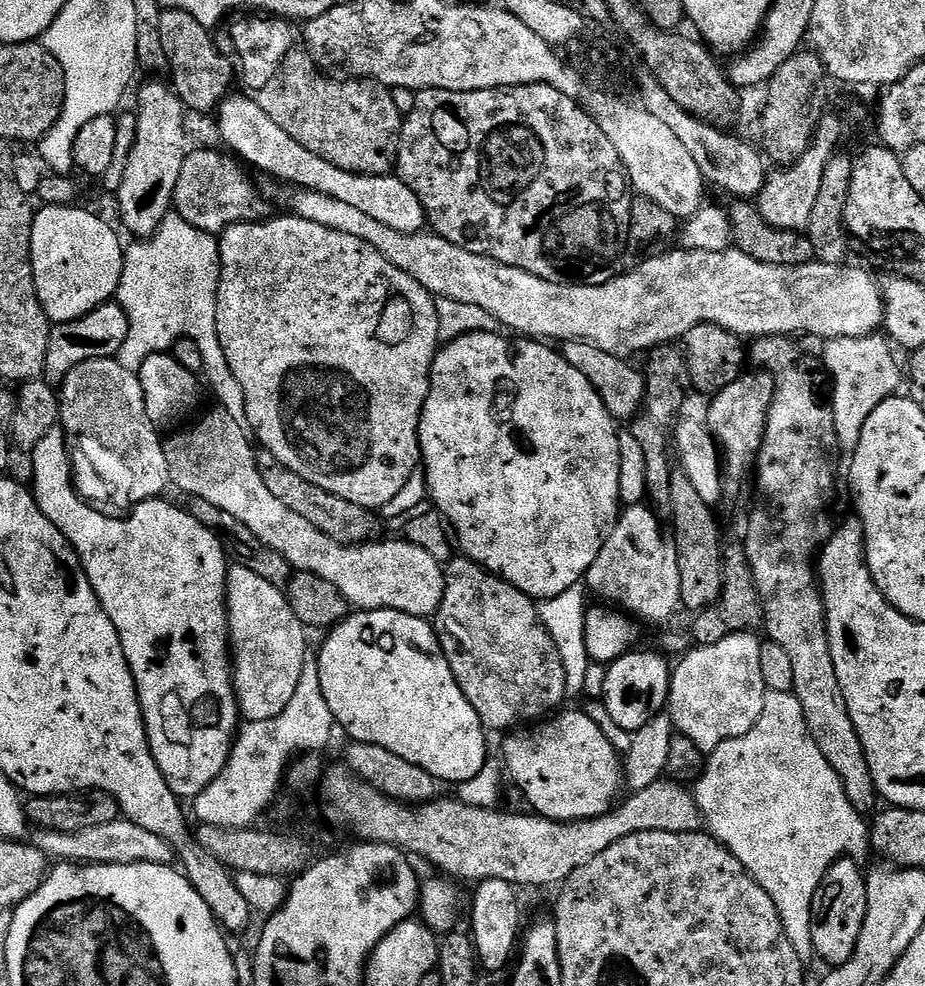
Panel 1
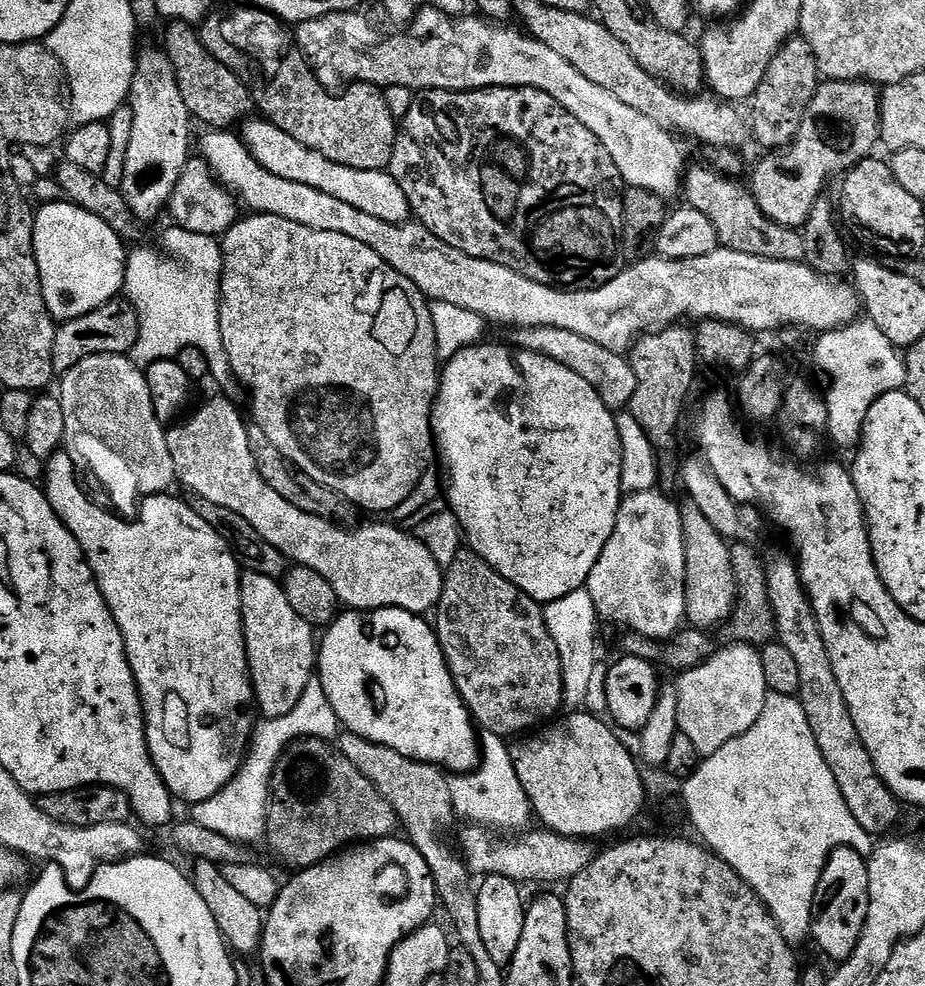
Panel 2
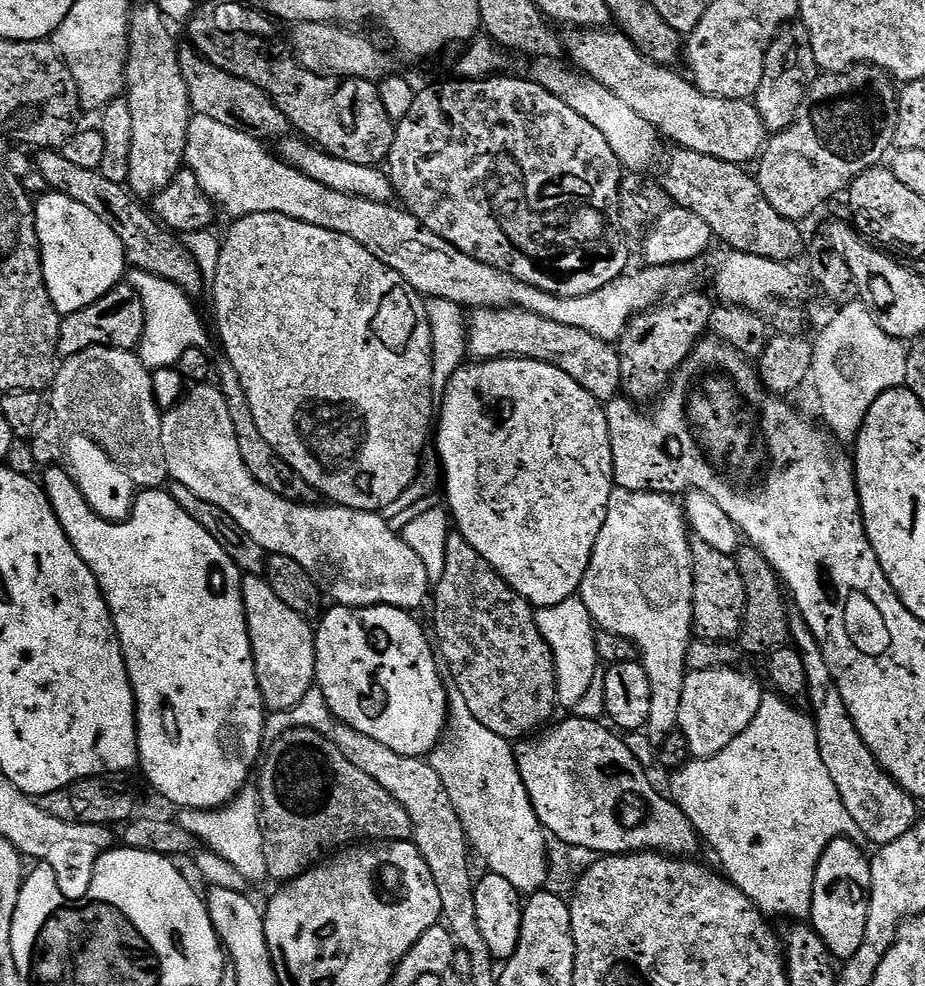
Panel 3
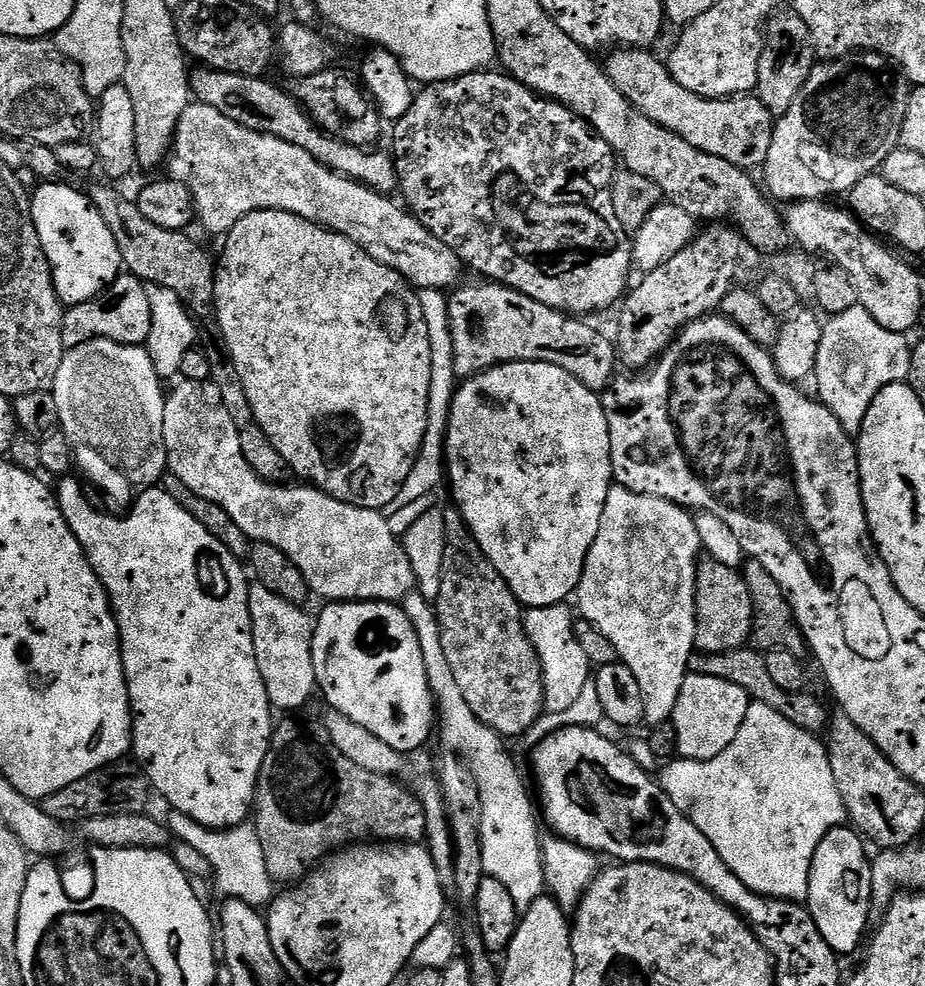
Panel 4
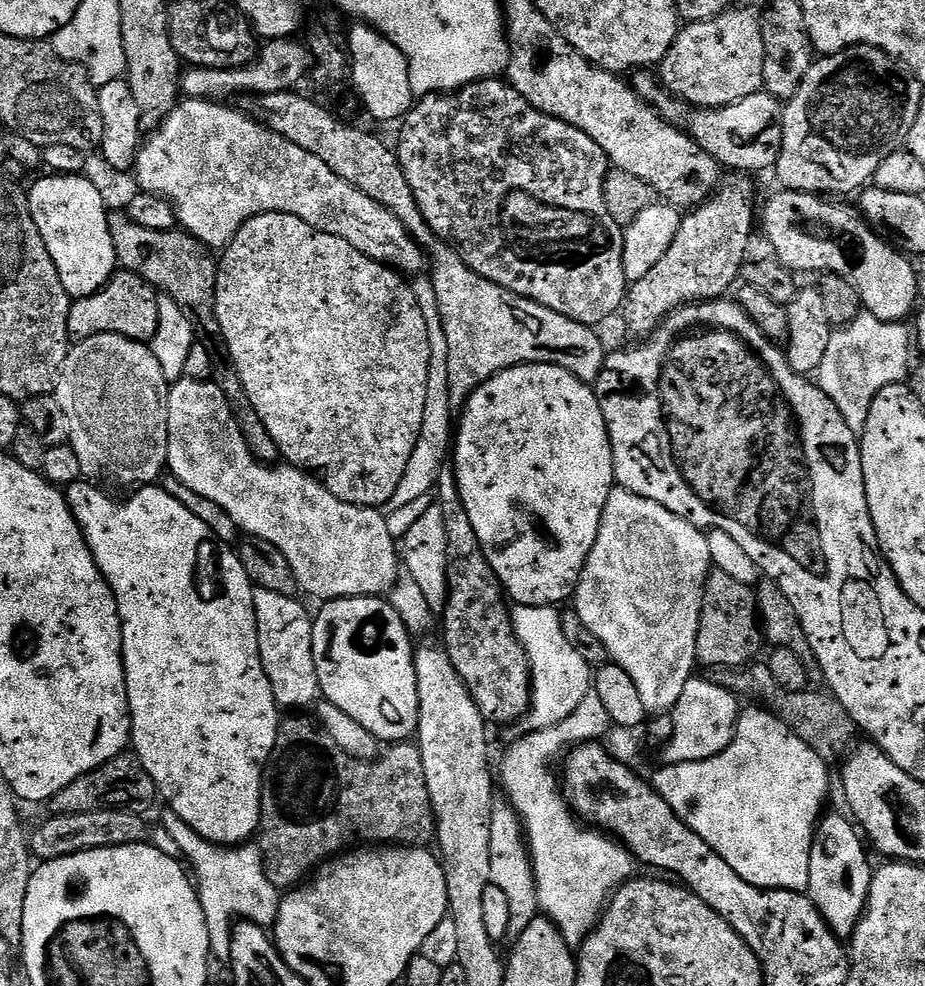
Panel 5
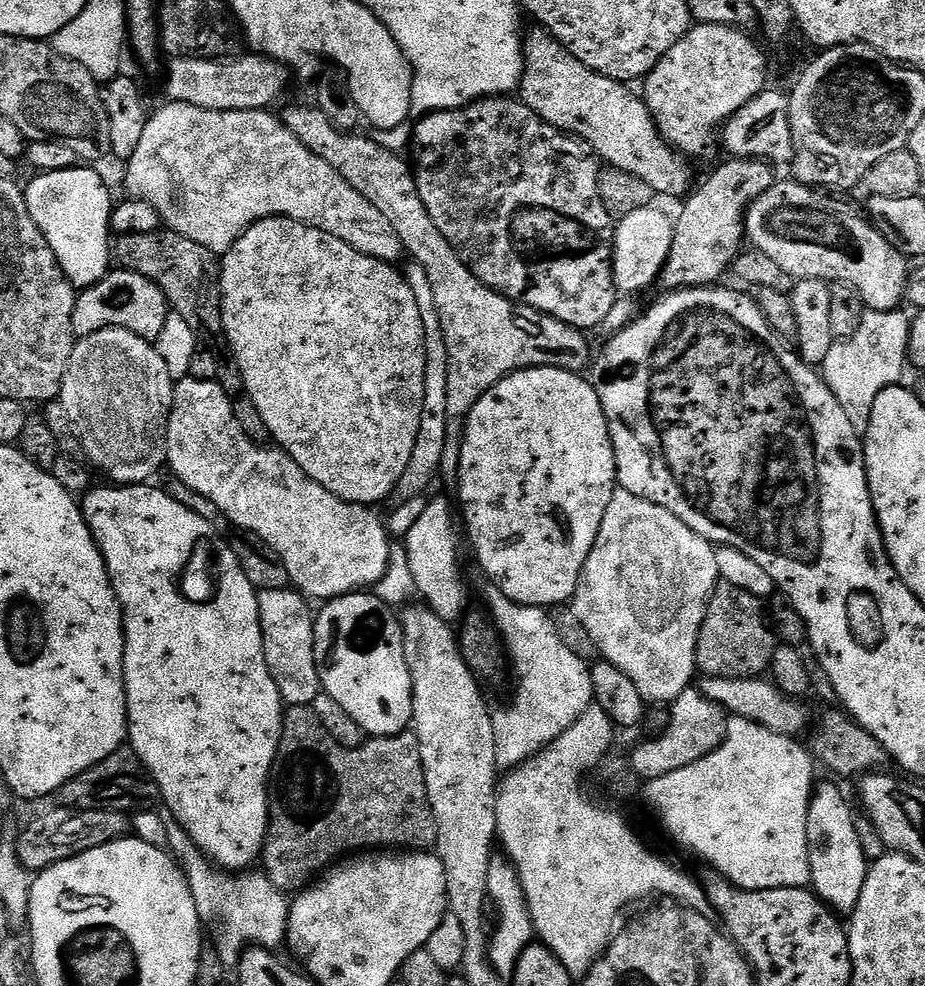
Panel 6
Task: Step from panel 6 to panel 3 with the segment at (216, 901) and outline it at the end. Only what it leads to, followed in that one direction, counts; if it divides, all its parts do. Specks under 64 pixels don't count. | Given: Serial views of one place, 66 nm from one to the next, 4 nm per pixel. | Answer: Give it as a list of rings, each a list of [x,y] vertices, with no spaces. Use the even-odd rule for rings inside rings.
[[[245,786],[229,804],[224,805],[222,808],[213,808],[211,812],[185,808],[179,815],[178,823],[182,826],[182,830],[188,830],[190,834],[194,834],[194,838],[203,845],[207,851],[218,854],[222,859],[228,862],[234,870],[238,870],[238,874],[242,874],[242,878],[246,878],[249,885],[256,886],[259,880],[267,881],[269,879],[268,871],[266,870],[266,854],[262,846],[260,793],[255,787]]]

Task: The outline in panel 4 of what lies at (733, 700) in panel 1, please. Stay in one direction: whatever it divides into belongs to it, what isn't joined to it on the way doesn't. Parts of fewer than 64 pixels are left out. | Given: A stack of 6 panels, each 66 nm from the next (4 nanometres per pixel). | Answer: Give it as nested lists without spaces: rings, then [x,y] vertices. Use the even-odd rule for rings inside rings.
[[[690,674],[682,682],[678,702],[671,718],[672,729],[676,731],[676,750],[686,760],[713,760],[734,742],[742,722],[750,697],[742,686],[726,682],[726,678],[706,678]]]

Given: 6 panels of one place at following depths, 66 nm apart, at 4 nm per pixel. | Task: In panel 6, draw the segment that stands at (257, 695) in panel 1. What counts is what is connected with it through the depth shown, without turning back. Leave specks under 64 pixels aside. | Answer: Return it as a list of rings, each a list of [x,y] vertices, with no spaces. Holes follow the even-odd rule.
[[[291,587],[259,593],[260,621],[266,662],[285,705],[315,705],[322,694],[316,665],[316,622],[314,608],[301,593]]]

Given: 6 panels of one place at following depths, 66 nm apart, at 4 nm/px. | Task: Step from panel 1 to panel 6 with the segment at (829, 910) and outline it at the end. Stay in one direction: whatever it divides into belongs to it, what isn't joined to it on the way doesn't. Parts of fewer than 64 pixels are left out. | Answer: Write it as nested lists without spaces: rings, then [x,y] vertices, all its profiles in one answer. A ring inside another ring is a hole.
[[[815,785],[806,822],[808,857],[812,871],[810,888],[829,908],[840,914],[851,914],[858,906],[858,898],[862,898],[862,886],[866,882],[870,863],[863,854],[858,830],[855,829],[856,819],[838,785]]]

